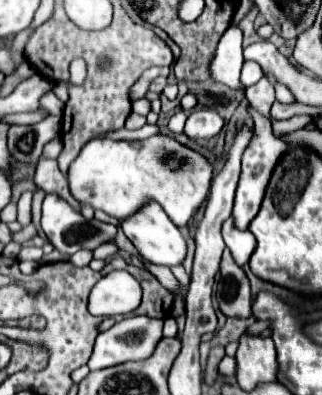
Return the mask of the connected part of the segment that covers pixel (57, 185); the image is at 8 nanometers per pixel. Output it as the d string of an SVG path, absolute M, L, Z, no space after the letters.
M42 158L36 166L36 174L34 174L34 184L38 188L42 188L44 192L56 192L60 194L64 200L68 200L76 210L80 210L80 204L76 202L76 198L70 194L68 188L68 180L64 178L64 174L58 170L58 162L52 158Z

